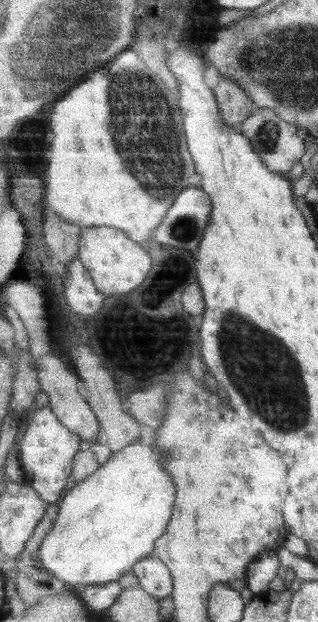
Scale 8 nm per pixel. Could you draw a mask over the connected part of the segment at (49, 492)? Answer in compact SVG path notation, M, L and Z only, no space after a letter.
M48 405L34 409L31 418L26 422L26 431L20 442L20 459L23 463L28 484L47 501L59 502L71 485L71 472L75 455L79 452L82 438L71 432L56 412Z

